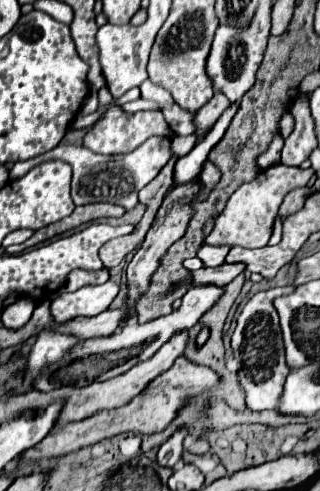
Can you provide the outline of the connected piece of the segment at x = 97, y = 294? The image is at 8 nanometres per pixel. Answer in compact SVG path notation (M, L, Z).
M112 280L98 286L84 286L76 292L62 294L50 304L54 324L66 324L78 316L98 316L108 310L112 300L118 296L120 286Z

